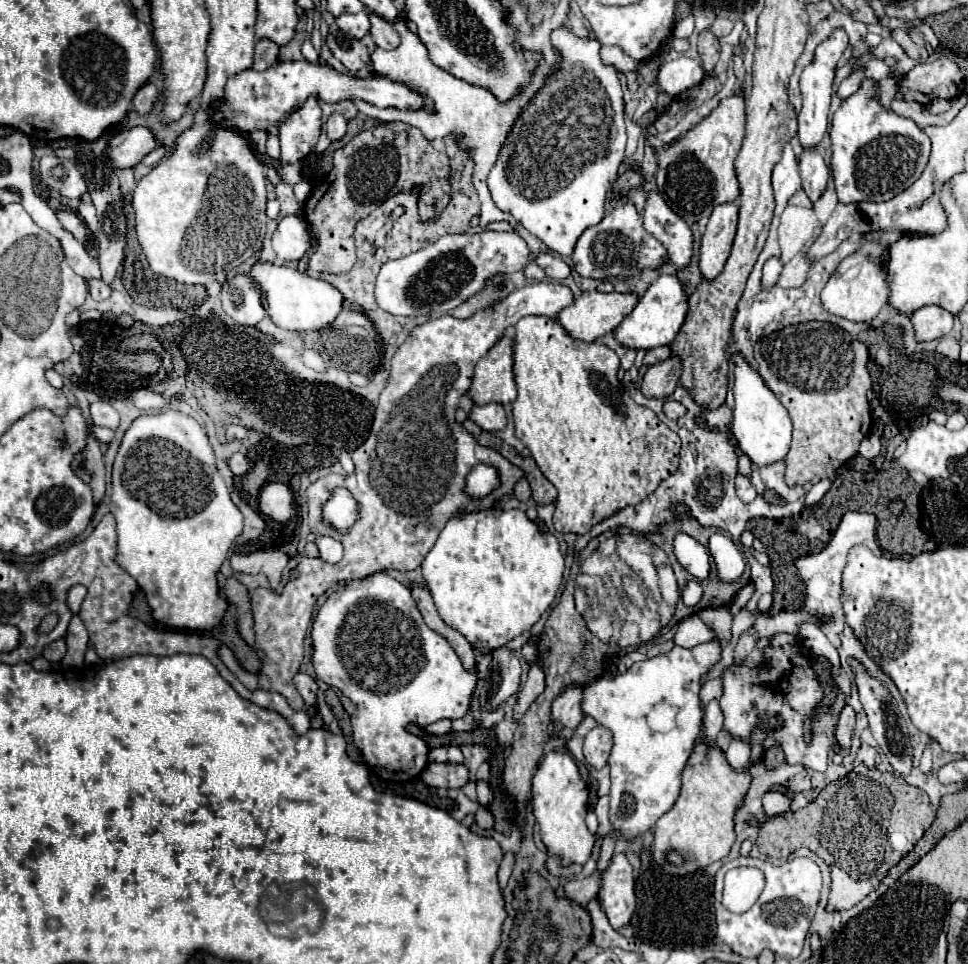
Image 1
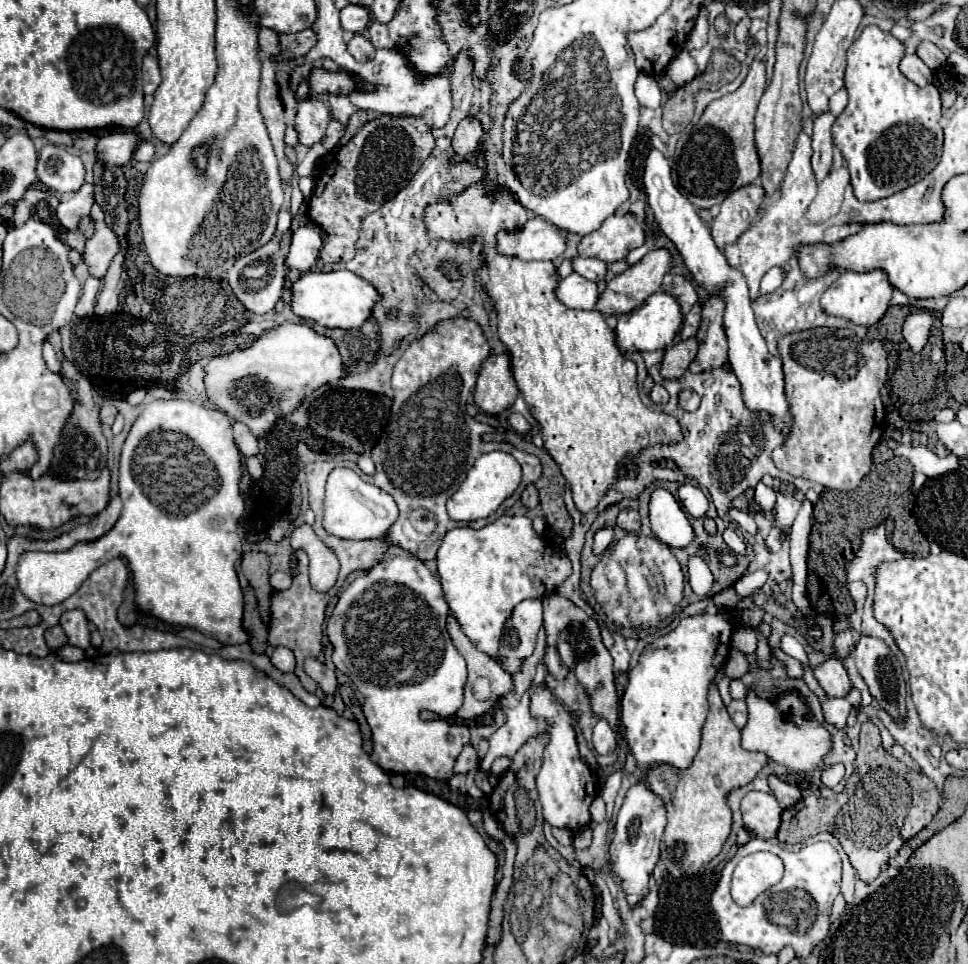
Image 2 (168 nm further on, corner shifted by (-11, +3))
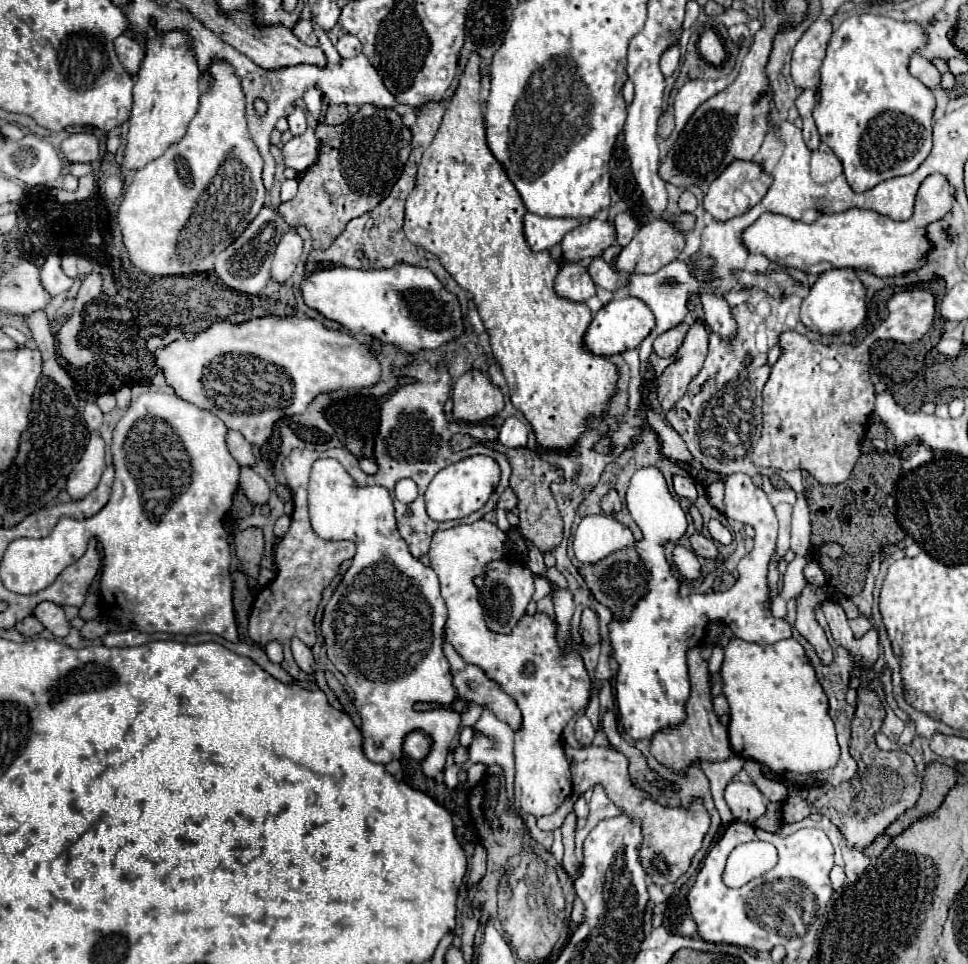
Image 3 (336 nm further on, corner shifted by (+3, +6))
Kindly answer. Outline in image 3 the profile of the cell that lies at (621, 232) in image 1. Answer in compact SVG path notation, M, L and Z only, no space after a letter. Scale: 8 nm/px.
M588 219L564 235L562 255L566 261L582 261L586 257L600 257L606 247L616 241L616 231L610 221Z

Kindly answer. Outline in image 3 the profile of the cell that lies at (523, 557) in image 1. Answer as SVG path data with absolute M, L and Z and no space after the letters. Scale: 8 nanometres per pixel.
M476 521L470 525L458 525L446 531L436 531L432 537L432 545L428 551L430 567L438 573L440 579L440 591L442 599L446 601L448 607L448 621L446 621L446 641L460 653L460 657L470 663L480 667L486 677L496 681L506 695L510 695L516 705L522 711L522 727L516 731L516 779L514 779L514 795L516 795L516 805L520 803L520 809L524 815L550 815L558 807L558 755L562 751L556 751L556 741L560 739L560 733L564 725L588 705L590 693L592 693L592 681L590 675L584 667L584 661L578 653L574 653L574 643L562 645L558 643L558 625L545 614L535 613L533 616L525 614L508 635L494 633L486 627L482 607L478 603L478 589L474 585L476 575L484 575L484 565L492 559L504 557L504 541L506 533L496 527L496 523L490 521Z

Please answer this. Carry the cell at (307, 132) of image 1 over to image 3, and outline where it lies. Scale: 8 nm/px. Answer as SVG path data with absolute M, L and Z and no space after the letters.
M294 107L294 111L288 115L288 123L292 135L302 135L306 131L306 111L302 107Z

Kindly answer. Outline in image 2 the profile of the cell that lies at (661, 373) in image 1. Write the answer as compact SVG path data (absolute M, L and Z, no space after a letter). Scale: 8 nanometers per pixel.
M690 338L690 340L684 340L684 342L676 342L674 346L666 348L664 360L662 360L662 368L660 368L662 378L680 380L684 376L684 372L688 370L688 366L692 364L692 360L696 358L696 352L698 352L696 338Z

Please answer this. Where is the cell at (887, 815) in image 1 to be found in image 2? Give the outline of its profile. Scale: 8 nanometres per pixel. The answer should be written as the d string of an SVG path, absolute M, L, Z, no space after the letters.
M864 722L854 774L846 780L844 790L832 798L806 796L798 804L786 808L776 838L780 844L800 844L820 832L830 832L840 840L856 876L872 884L882 866L898 854L900 846L932 822L934 814L940 810L940 802L942 794L936 784L928 776L892 758L882 748L878 728L872 722Z

